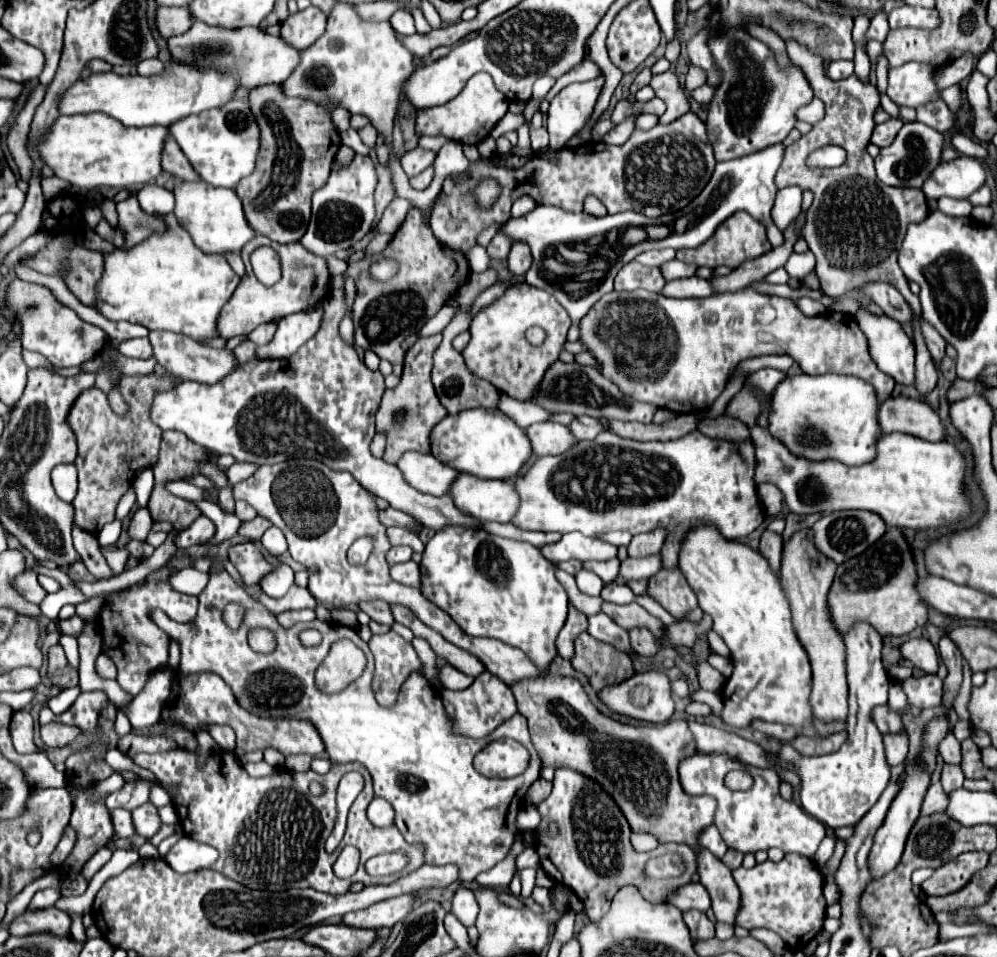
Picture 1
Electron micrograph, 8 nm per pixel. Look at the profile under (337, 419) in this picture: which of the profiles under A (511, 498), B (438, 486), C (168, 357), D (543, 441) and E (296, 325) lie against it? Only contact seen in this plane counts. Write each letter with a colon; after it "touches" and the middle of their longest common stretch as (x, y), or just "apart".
A: touches (460, 509)
B: touches (415, 487)
C: touches (207, 383)
D: apart
E: touches (301, 345)

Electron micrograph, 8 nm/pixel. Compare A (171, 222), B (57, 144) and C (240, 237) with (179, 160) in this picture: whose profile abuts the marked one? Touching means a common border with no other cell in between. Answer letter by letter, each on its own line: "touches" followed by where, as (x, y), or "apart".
A: apart
B: touches (161, 154)
C: touches (189, 181)

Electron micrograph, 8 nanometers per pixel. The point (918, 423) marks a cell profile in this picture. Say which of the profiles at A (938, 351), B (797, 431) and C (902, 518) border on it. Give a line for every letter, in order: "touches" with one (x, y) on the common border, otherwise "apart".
A: apart
B: touches (878, 418)
C: touches (913, 436)

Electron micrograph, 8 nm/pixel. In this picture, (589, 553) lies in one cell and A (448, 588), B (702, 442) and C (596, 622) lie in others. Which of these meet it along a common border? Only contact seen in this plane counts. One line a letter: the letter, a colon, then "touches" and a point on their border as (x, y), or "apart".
A: touches (546, 558)
B: touches (580, 533)
C: apart

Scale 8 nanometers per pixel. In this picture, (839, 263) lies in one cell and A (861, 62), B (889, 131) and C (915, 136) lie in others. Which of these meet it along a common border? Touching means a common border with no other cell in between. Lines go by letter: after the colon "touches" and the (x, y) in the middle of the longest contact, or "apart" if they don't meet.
A: touches (859, 77)
B: touches (871, 133)
C: touches (890, 185)

